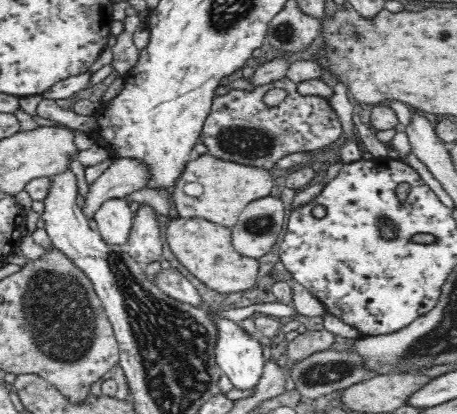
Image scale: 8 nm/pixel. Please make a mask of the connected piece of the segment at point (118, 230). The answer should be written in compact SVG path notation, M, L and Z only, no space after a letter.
M123 198L109 199L94 213L99 233L107 243L126 246L133 225L133 213Z

